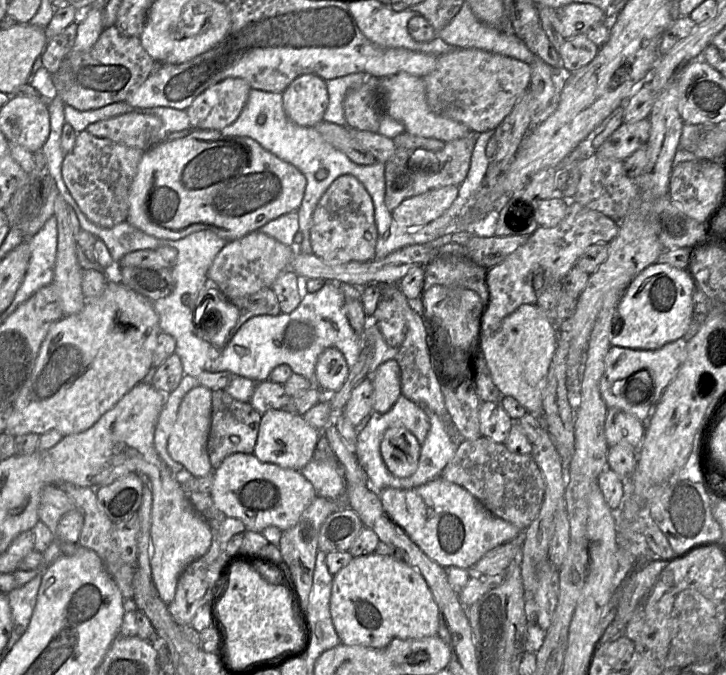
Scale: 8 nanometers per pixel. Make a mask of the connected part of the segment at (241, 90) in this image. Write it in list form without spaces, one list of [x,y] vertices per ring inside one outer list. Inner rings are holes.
[[[227,78],[206,89],[186,109],[195,130],[218,130],[231,125],[244,109],[251,87],[242,78]]]

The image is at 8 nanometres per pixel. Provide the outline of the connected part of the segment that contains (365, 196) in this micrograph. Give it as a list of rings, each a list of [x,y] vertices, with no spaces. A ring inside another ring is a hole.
[[[351,175],[335,179],[319,200],[312,216],[312,253],[329,264],[368,262],[375,259],[377,238],[373,203],[365,187]]]

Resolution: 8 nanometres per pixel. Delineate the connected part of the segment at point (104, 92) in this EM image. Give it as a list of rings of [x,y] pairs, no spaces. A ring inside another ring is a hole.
[[[112,25],[102,31],[90,49],[69,53],[58,71],[52,74],[52,78],[57,96],[65,105],[87,111],[116,102],[125,102],[155,70],[156,65],[143,48],[139,37],[124,35],[116,25]]]

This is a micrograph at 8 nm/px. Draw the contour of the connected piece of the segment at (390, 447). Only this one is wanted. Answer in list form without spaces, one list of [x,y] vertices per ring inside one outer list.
[[[405,427],[388,428],[380,444],[380,453],[389,472],[398,478],[411,476],[418,467],[421,445]]]

